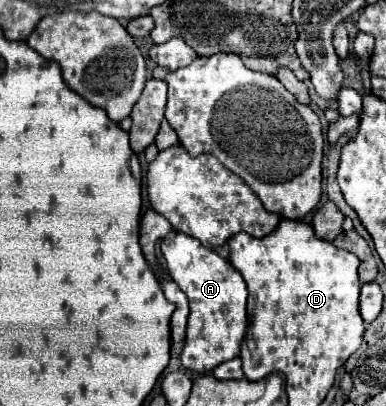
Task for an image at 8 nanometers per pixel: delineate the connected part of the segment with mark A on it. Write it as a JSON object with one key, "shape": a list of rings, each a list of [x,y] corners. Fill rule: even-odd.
{"shape":[[[172,231],[162,239],[162,255],[166,267],[178,287],[186,293],[190,301],[190,317],[186,327],[186,341],[182,349],[182,365],[196,373],[210,373],[224,361],[240,355],[242,337],[246,335],[246,303],[248,289],[242,275],[230,265],[228,259],[220,257],[216,251],[202,247],[198,239]]]}

